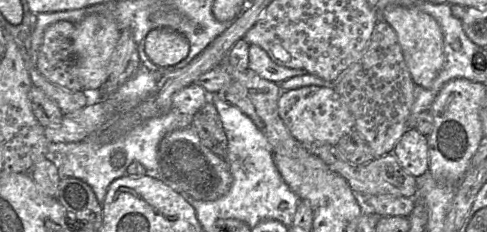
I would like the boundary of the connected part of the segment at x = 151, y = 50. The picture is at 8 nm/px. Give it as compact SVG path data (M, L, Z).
M170 27L150 30L140 44L145 55L157 67L174 66L185 59L189 51L185 36Z

